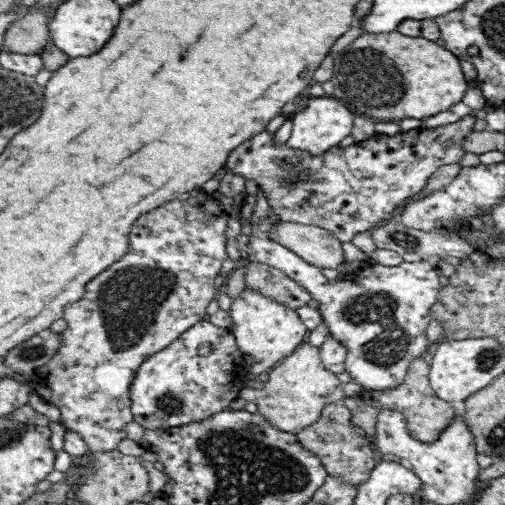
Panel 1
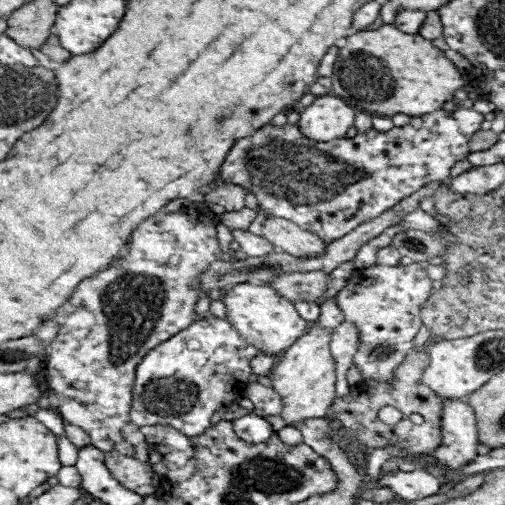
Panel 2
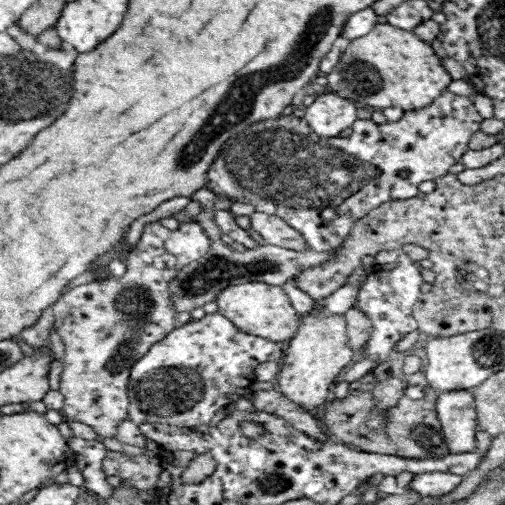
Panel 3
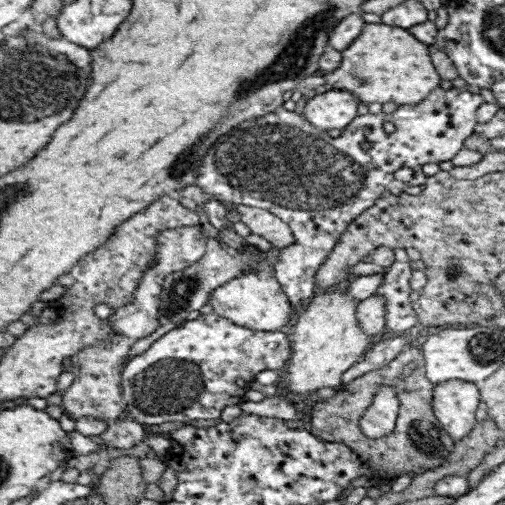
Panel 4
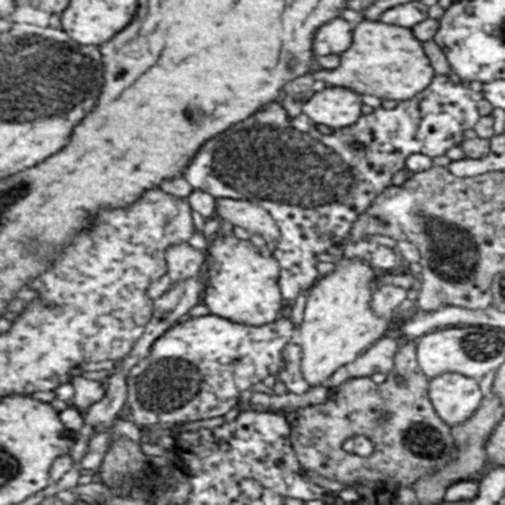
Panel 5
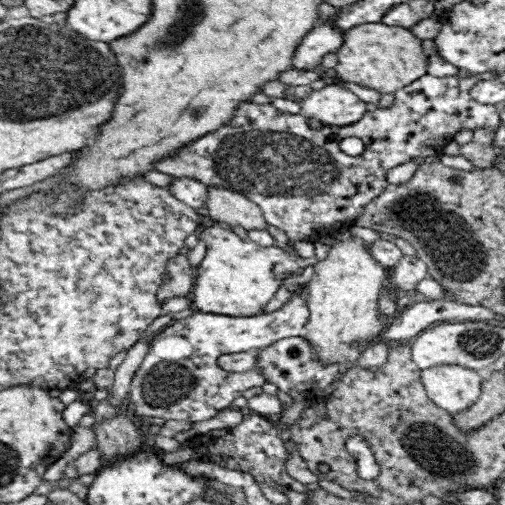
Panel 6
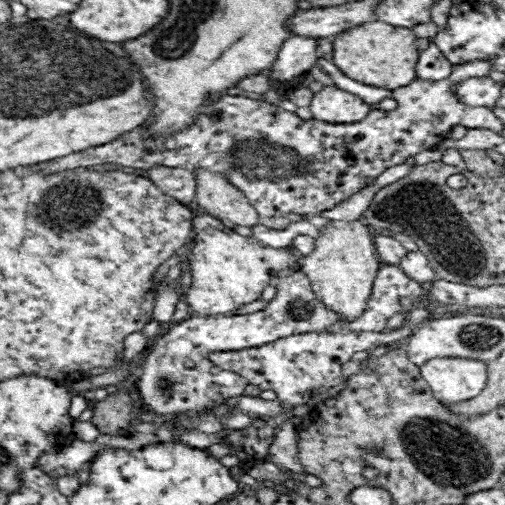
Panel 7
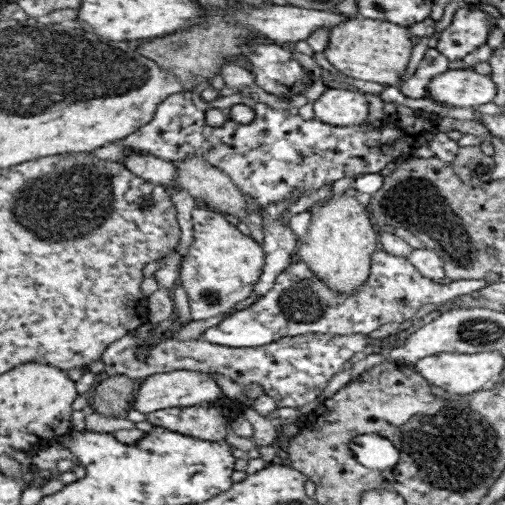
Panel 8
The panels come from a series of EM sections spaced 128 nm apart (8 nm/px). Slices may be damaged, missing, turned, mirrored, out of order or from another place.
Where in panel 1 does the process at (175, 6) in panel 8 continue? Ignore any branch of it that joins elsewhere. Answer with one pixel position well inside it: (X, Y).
(83, 25)

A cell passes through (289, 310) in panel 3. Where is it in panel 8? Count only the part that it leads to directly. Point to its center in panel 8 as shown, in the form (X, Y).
(223, 267)

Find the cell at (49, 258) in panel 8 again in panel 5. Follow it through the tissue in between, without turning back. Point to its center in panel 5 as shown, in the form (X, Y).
(95, 305)

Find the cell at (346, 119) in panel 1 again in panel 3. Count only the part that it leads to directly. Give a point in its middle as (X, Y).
(330, 115)

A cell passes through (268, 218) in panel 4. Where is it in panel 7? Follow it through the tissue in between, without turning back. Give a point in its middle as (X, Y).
(216, 194)

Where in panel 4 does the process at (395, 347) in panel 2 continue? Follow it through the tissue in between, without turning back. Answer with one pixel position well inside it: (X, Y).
(401, 315)

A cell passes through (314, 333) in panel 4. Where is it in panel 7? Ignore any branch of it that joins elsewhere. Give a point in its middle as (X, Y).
(343, 269)

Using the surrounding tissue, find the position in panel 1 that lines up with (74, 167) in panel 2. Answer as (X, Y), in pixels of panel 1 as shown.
(74, 167)

